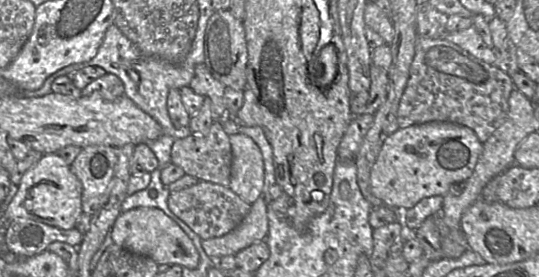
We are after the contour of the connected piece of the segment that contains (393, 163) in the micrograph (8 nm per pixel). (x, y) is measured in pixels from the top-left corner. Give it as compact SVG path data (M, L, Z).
M430 122L398 129L384 141L372 167L372 193L383 205L397 211L406 211L424 198L445 196L452 189L458 189L471 176L482 148L483 143L472 129L450 122Z

